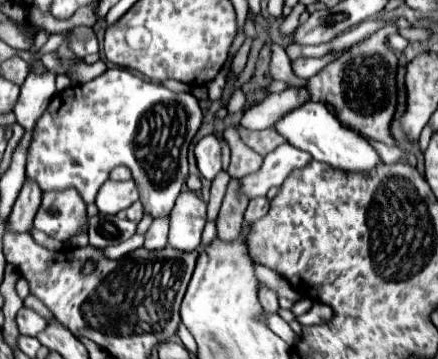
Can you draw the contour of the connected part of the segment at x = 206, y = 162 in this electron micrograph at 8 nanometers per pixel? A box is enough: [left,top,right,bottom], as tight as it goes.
[195,135,221,181]

